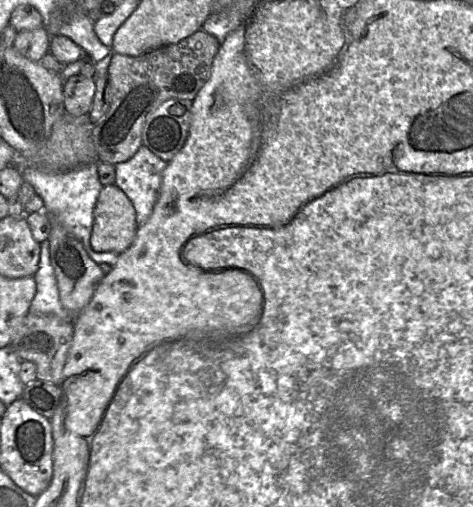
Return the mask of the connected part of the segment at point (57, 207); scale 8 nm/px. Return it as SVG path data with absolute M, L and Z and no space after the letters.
M94 161L69 171L50 171L40 168L20 167L21 176L35 189L44 202L44 210L69 233L79 239L90 258L97 264L114 266L122 253L98 252L91 246L94 208L103 185L98 176L98 162Z

